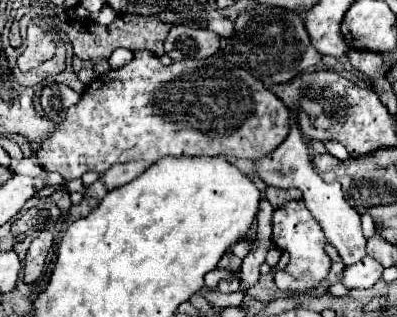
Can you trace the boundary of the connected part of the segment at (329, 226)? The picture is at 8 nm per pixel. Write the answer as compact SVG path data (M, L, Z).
M297 106L289 108L289 112L291 112L291 120L289 120L291 122L291 128L289 128L289 134L287 134L285 142L281 142L281 146L277 146L277 150L273 150L271 154L267 154L265 158L257 160L259 178L265 184L275 186L275 188L299 188L303 192L307 210L313 214L313 218L323 228L327 240L339 250L345 266L351 266L351 264L359 262L367 254L365 252L365 242L367 240L363 238L363 232L361 232L359 214L343 198L343 192L341 192L341 184L339 182L327 184L313 170L311 158L309 158L309 144L303 142L301 128L297 124Z

